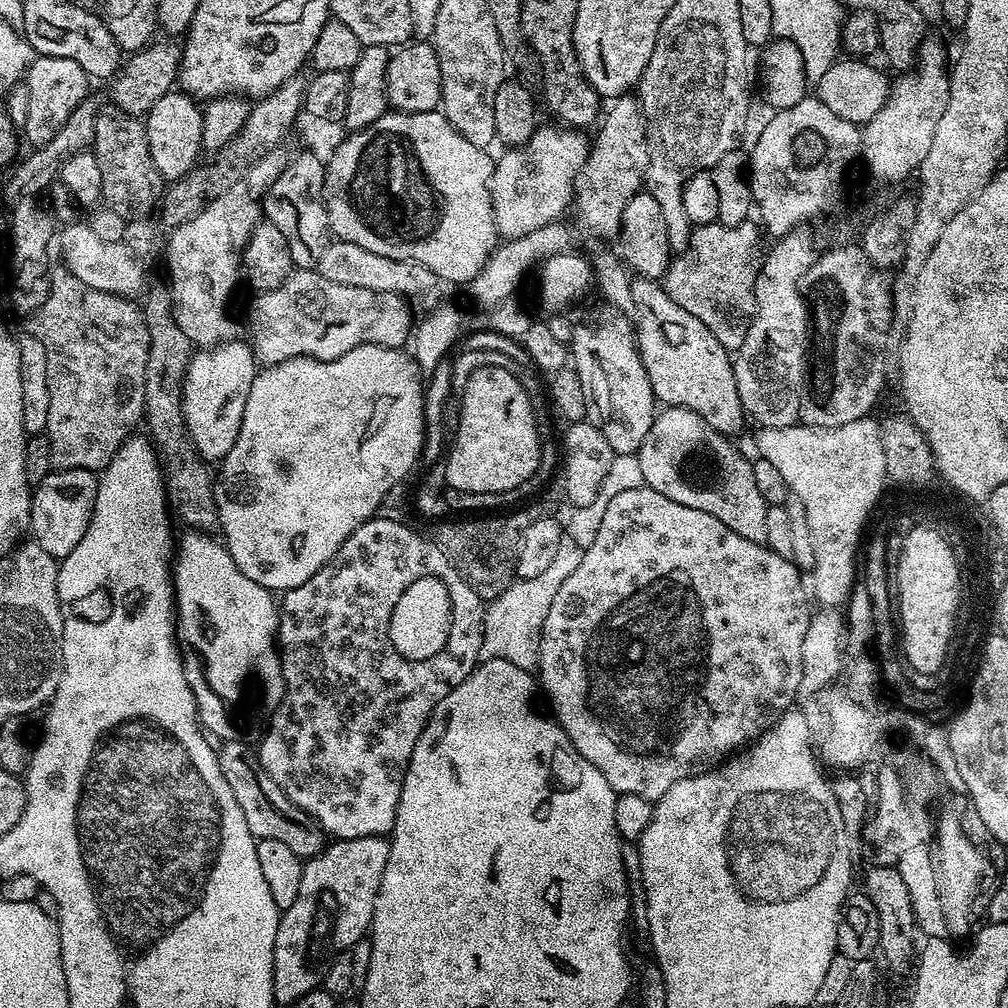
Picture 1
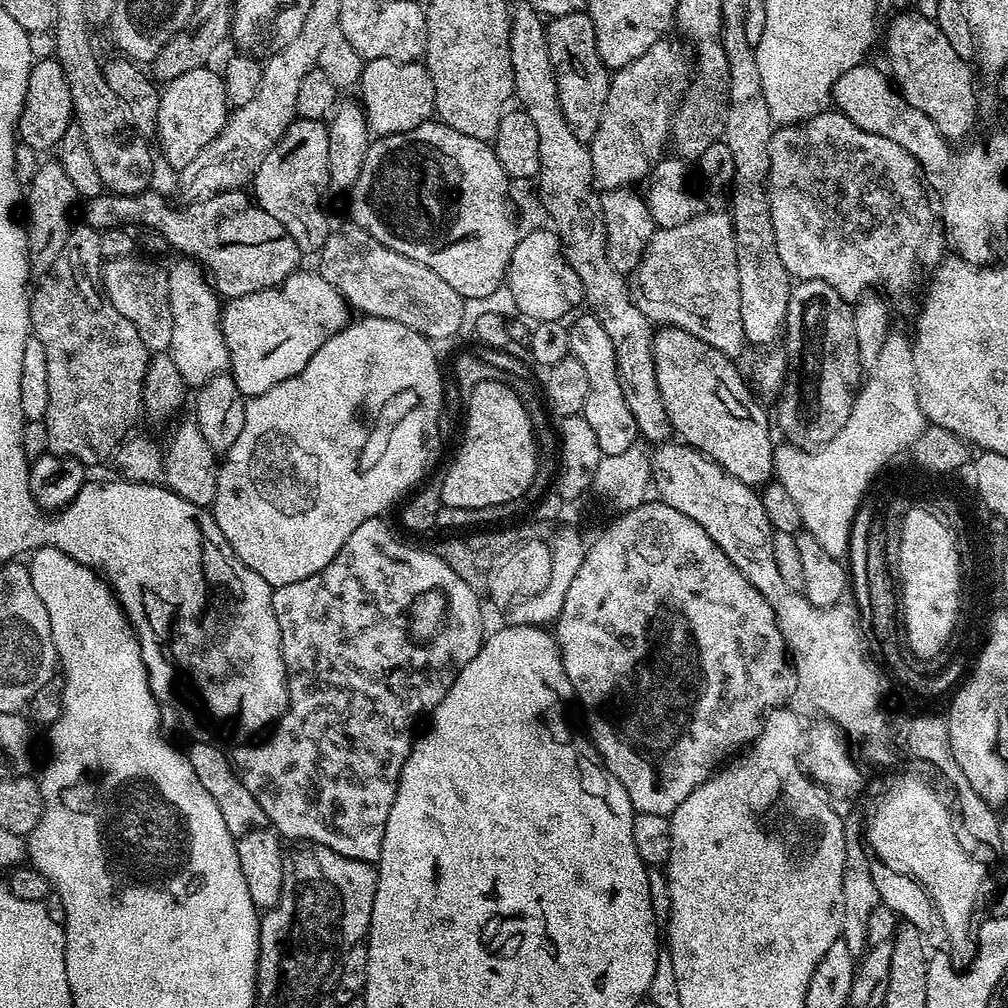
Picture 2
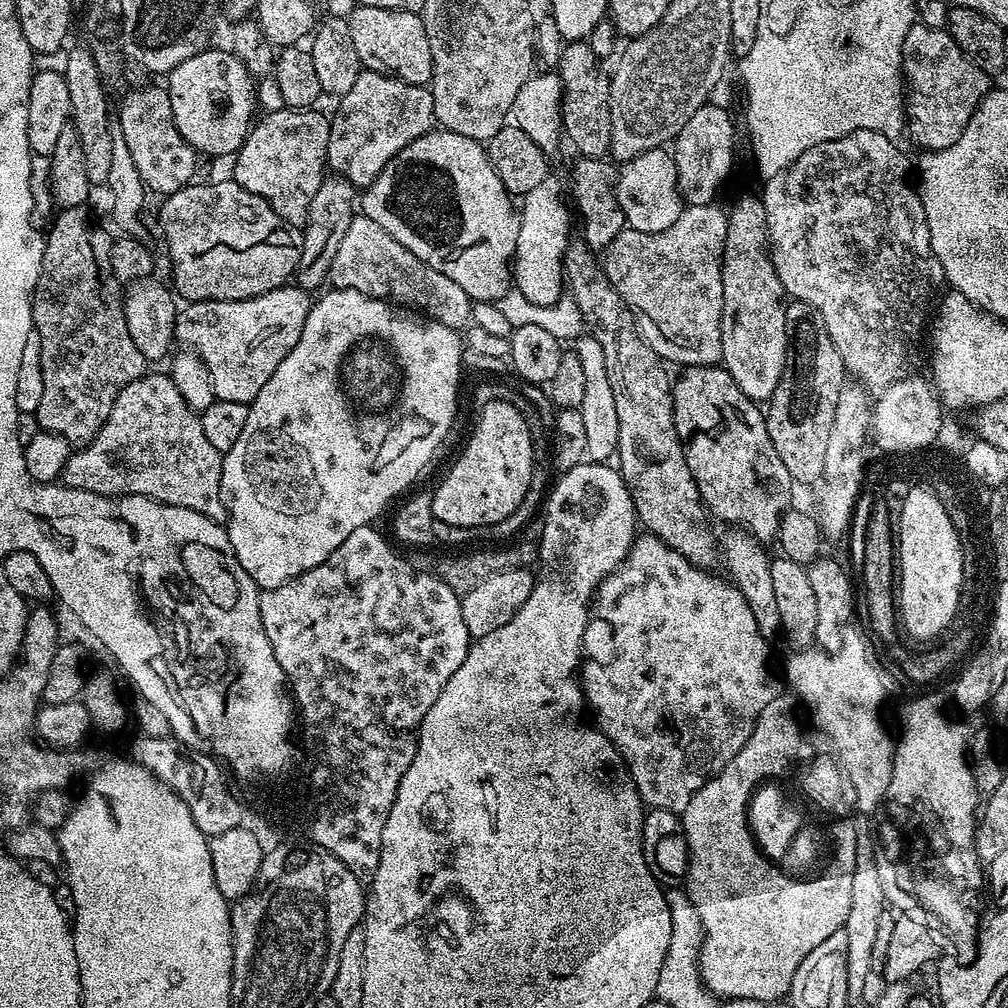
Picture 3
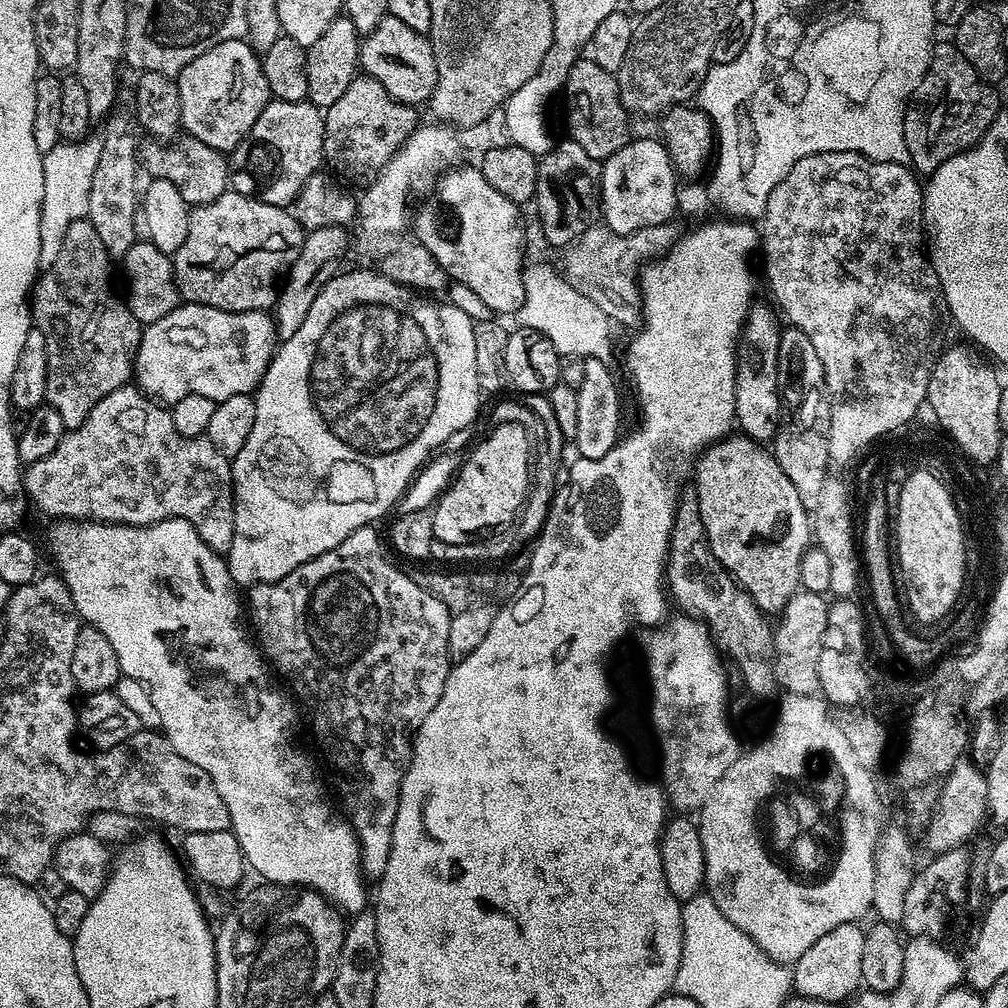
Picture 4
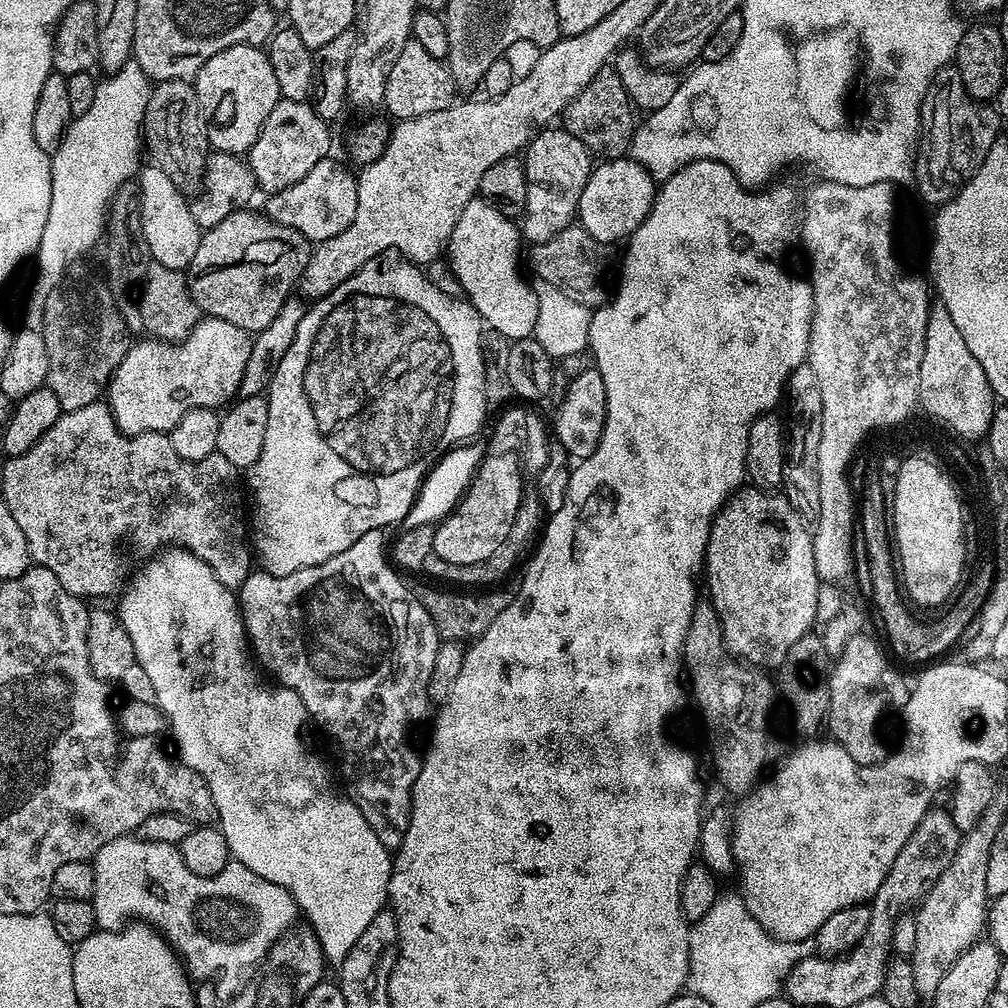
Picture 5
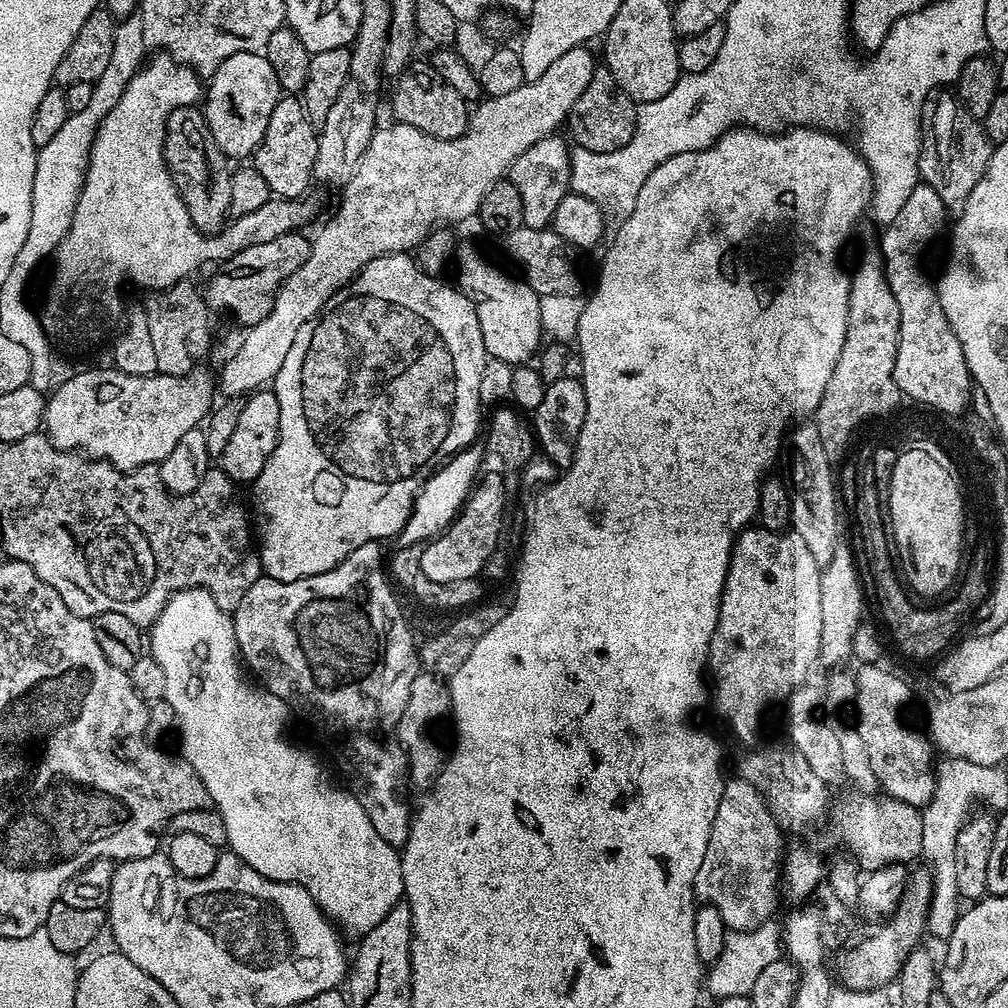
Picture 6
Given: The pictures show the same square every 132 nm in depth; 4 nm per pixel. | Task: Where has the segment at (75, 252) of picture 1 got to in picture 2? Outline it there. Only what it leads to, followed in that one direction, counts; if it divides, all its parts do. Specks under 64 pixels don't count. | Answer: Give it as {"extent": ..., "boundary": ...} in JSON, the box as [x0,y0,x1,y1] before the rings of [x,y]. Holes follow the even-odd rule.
{"extent":[102,256,172,353],"boundary":[[[127,256],[107,261],[102,268],[102,291],[114,306],[114,310],[122,314],[122,318],[130,318],[130,322],[134,322],[138,334],[146,342],[149,353],[167,353],[172,333],[172,315],[168,313],[168,278],[154,265],[136,259]]]}

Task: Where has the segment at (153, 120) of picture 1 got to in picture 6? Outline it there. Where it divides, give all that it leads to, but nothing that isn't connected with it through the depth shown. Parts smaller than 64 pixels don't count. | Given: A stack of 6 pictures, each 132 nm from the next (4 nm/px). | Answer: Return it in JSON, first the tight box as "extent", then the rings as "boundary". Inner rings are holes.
{"extent":[202,52,282,162],"boundary":[[[239,52],[214,70],[206,84],[202,111],[214,142],[218,142],[229,161],[240,162],[236,160],[255,153],[266,134],[270,114],[274,114],[274,106],[281,98],[282,89],[278,78],[274,78],[274,66],[261,53]]]}

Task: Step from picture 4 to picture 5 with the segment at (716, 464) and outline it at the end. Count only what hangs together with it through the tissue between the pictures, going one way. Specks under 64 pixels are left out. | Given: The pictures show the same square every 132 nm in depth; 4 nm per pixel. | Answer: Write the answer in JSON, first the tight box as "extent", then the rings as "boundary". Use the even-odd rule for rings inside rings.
{"extent":[702,486,822,666],"boundary":[[[755,486],[733,492],[712,520],[702,561],[703,571],[708,571],[707,599],[720,619],[724,644],[733,656],[752,666],[781,665],[791,647],[805,639],[817,623],[815,606],[822,581],[816,572],[812,534],[809,525],[804,525],[807,523],[792,507],[791,499],[776,495],[780,494]]]}

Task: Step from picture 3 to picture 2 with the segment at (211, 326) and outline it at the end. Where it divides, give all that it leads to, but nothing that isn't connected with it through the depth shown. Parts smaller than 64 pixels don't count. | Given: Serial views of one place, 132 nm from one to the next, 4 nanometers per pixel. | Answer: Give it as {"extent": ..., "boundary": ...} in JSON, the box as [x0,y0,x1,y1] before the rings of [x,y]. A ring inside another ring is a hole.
{"extent":[220,270,350,398],"boundary":[[[316,270],[291,272],[277,288],[239,296],[236,300],[228,300],[225,305],[222,308],[220,327],[228,347],[230,374],[246,398],[261,396],[278,382],[301,372],[306,362],[314,358],[316,351],[344,327],[350,313],[343,294],[334,290],[334,286],[330,286],[330,282],[326,282],[326,278],[322,278]]]}

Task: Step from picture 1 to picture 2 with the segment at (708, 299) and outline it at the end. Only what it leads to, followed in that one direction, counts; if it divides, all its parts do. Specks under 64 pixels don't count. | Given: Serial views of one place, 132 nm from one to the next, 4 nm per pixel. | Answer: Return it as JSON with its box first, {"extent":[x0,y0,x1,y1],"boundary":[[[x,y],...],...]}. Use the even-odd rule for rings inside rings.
{"extent":[630,211,746,358],"boundary":[[[701,211],[700,215],[690,218],[690,222],[682,222],[682,226],[674,226],[673,228],[657,228],[652,233],[650,242],[644,251],[644,257],[640,259],[640,265],[637,266],[635,272],[630,276],[630,291],[632,301],[638,306],[638,310],[642,310],[642,314],[646,314],[646,318],[652,321],[653,325],[671,326],[673,328],[681,328],[690,334],[694,334],[694,338],[698,338],[702,342],[706,342],[710,346],[714,346],[714,350],[722,350],[722,354],[733,358],[740,358],[746,349],[746,341],[744,339],[744,331],[742,330],[742,298],[740,297],[740,283],[738,282],[738,262],[736,261],[736,235],[732,233],[732,217],[727,211],[710,212]]]}

